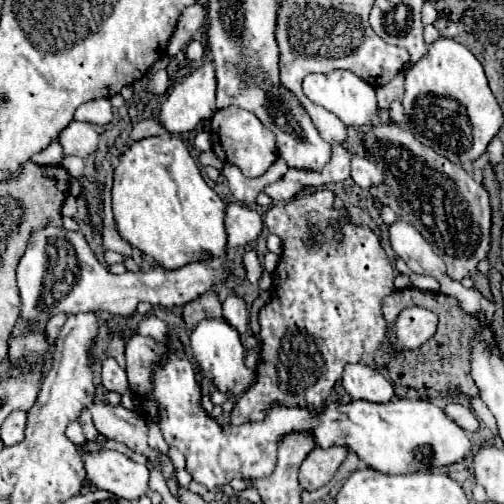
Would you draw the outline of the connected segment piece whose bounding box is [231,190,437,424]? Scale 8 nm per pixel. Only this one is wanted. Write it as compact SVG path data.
M319 190L307 196L297 196L291 202L283 202L273 206L263 224L271 234L277 234L283 240L281 262L275 270L275 290L273 298L259 312L261 324L261 360L257 364L255 384L237 400L231 424L243 424L249 420L263 420L267 408L273 402L281 402L285 406L315 406L323 408L331 388L343 376L343 368L349 362L369 364L371 368L381 368L390 360L391 353L397 350L419 348L425 340L429 340L437 328L437 316L423 308L405 308L395 323L396 339L394 345L385 344L387 322L381 314L381 300L395 290L393 278L395 268L389 262L379 238L369 230L355 224L345 224L345 244L329 244L329 232L325 232L325 224L333 220L333 216L347 216L333 208L333 192Z

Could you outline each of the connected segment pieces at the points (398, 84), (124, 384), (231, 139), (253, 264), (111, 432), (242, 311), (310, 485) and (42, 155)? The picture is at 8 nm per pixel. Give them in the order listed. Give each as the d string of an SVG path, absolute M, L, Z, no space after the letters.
M399 72L389 84L377 88L377 102L381 110L387 110L393 100L401 100L403 96L403 72Z
M107 358L103 362L103 388L119 392L119 394L129 390L129 382L127 382L125 370L115 362L115 358Z
M239 106L217 110L211 118L211 134L213 152L219 156L219 160L235 164L249 178L259 178L261 174L265 174L279 156L275 146L275 134L265 128L257 116Z
M247 252L243 256L243 266L247 270L247 280L261 280L263 266L261 266L261 262L259 262L259 258L257 258L255 252Z
M93 402L87 406L87 410L93 416L93 424L99 434L103 434L109 440L123 442L131 450L143 454L149 458L151 464L157 464L165 476L173 472L171 460L163 454L157 454L147 444L147 424L137 416L137 412L127 410L123 406L107 406L103 402Z
M229 294L227 300L223 302L223 318L233 324L239 334L245 334L247 330L247 306L245 306L245 298L237 296L237 294Z
M333 446L333 448L313 448L309 452L309 456L303 460L301 470L299 470L299 484L303 490L317 490L321 486L325 486L335 472L339 470L339 466L343 464L347 456L347 450L341 446Z
M57 142L49 144L45 150L41 150L39 154L35 154L31 160L35 164L61 164L61 160L63 160L63 156L61 156L61 144L57 144Z

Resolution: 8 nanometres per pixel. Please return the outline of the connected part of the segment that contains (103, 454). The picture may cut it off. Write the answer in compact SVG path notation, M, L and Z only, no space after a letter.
M109 448L97 452L81 452L83 466L89 484L99 490L107 490L125 500L137 500L147 494L149 470L143 464L133 462L125 454Z

